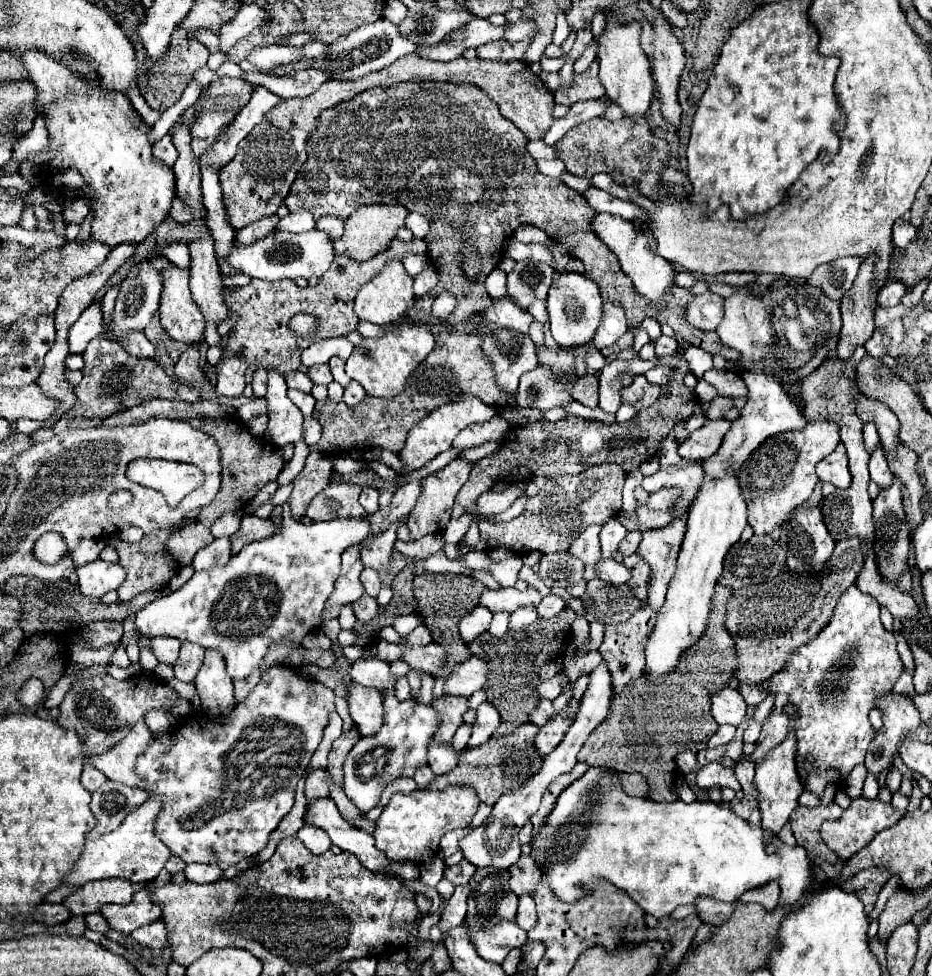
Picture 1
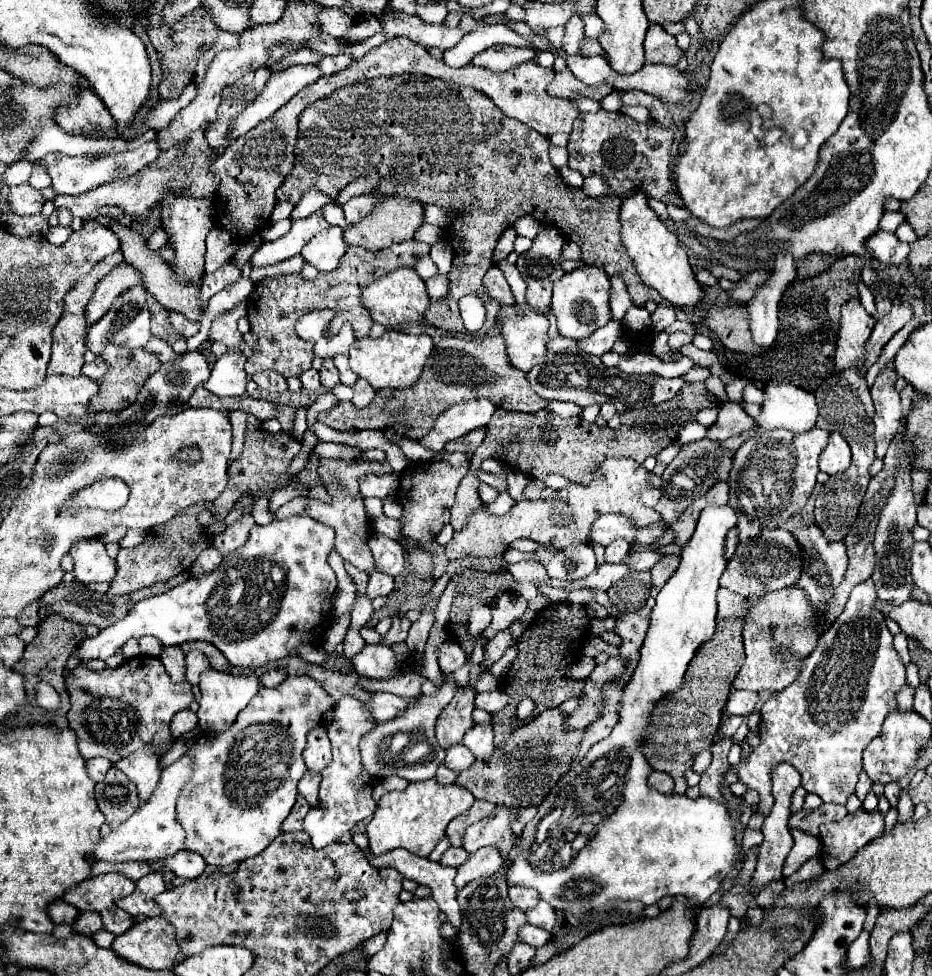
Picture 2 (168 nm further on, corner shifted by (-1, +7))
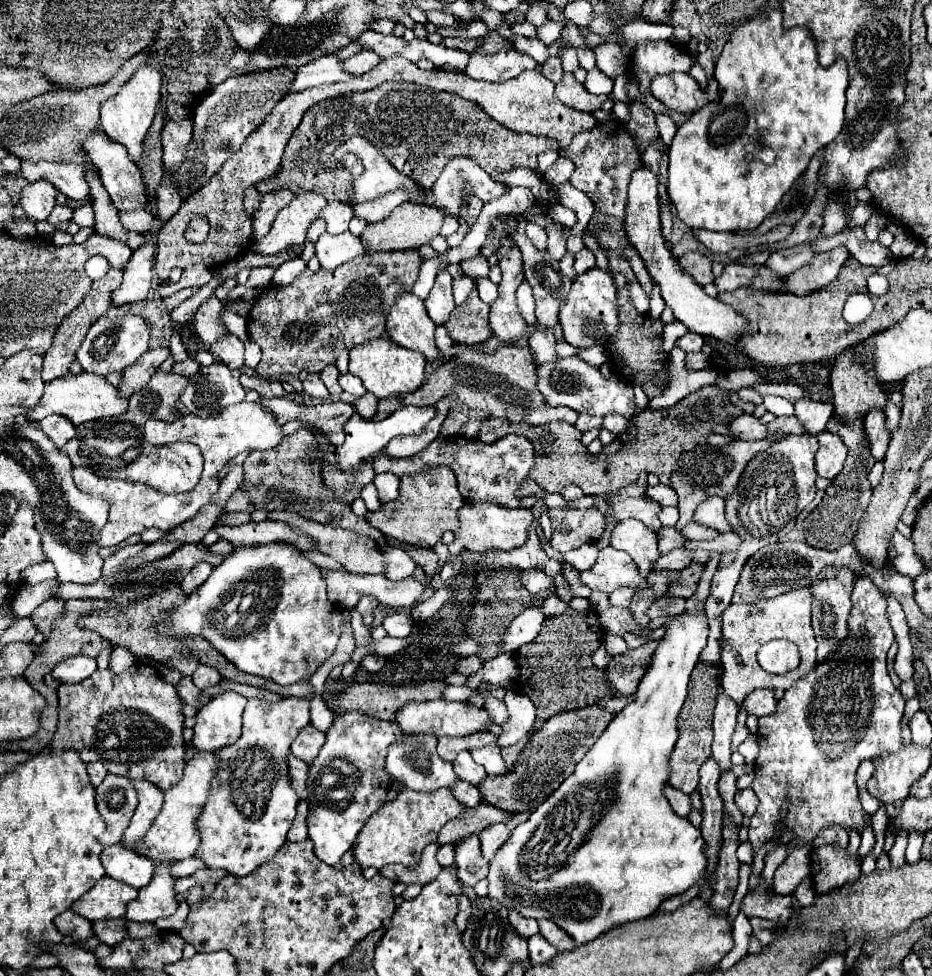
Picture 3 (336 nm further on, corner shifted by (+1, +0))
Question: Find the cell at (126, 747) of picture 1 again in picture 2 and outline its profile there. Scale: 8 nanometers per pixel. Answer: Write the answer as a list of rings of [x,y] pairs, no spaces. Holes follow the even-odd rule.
[[[148,744],[148,748],[142,748],[140,752],[134,752],[132,756],[128,756],[126,760],[120,760],[118,764],[114,764],[136,784],[140,804],[144,804],[152,796],[160,780],[160,766],[158,766],[160,762],[152,750],[154,750],[152,744]]]

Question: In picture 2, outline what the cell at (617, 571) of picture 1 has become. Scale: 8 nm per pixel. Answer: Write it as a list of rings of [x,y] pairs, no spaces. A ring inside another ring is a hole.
[[[646,550],[646,552],[640,552],[640,554],[626,556],[624,564],[628,564],[630,570],[650,570],[654,564],[660,562],[660,558],[664,558],[660,552],[656,552],[656,550]]]

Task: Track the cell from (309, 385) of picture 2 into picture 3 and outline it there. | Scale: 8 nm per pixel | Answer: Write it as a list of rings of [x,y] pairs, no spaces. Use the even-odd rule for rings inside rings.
[[[308,373],[308,377],[302,381],[304,385],[304,393],[308,393],[314,399],[328,399],[330,393],[326,389],[326,385],[320,381],[318,373]]]

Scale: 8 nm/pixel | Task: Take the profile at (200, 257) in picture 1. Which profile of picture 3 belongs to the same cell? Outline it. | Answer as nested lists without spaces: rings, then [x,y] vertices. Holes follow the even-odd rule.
[[[228,333],[222,339],[218,339],[216,343],[210,345],[210,351],[220,357],[222,363],[226,363],[230,369],[242,369],[244,367],[244,343]]]

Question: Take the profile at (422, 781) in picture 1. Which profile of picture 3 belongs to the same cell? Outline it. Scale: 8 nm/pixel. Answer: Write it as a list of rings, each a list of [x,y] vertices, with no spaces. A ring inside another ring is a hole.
[[[456,781],[456,783],[450,787],[450,791],[452,791],[452,795],[454,795],[458,801],[462,801],[466,807],[476,807],[476,805],[482,801],[478,789],[476,789],[474,785],[466,783],[466,781]]]

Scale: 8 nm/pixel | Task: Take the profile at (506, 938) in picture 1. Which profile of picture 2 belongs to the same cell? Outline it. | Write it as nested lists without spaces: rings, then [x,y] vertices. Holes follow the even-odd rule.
[[[526,924],[526,926],[520,928],[520,940],[526,942],[526,944],[530,944],[530,946],[534,946],[534,948],[544,946],[550,938],[552,938],[550,932],[546,932],[542,928],[536,928],[536,926],[530,926],[530,924]]]

